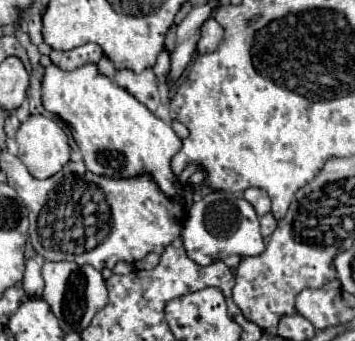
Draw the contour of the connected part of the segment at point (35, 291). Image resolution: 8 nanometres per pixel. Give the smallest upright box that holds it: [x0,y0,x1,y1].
[24,258,44,298]

